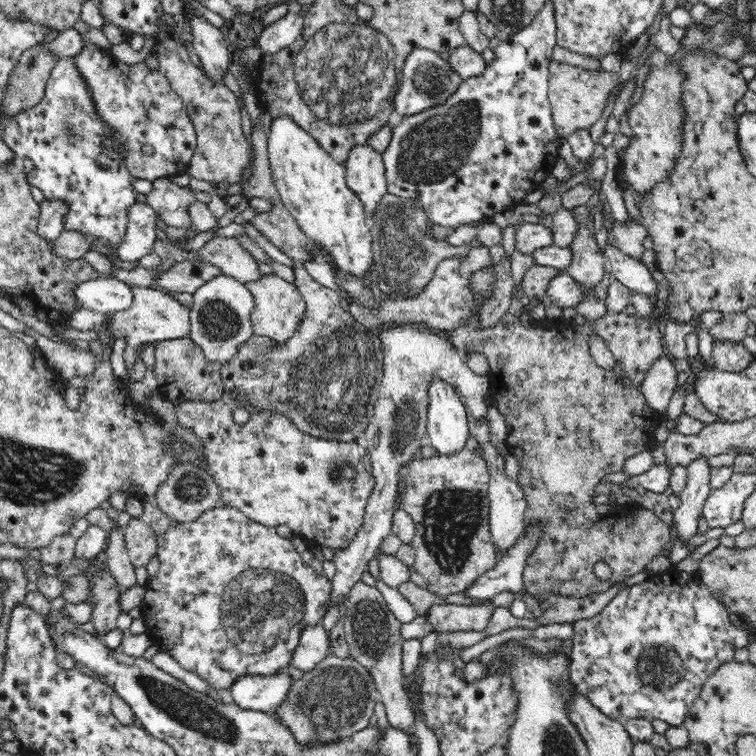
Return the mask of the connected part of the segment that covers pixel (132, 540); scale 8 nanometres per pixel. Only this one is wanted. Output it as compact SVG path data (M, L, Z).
M131 519L123 530L126 548L135 568L146 566L157 556L157 534L144 521Z

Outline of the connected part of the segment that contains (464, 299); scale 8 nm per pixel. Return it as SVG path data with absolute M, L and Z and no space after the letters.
M485 245L474 247L468 251L468 254L463 257L452 257L442 260L435 268L434 276L430 282L424 287L424 290L418 296L407 299L388 297L385 301L380 301L376 308L362 307L350 301L347 308L348 313L352 315L354 320L362 323L368 329L378 329L381 324L390 322L396 323L420 323L424 327L439 329L441 332L447 332L457 328L465 319L468 319L470 308L474 304L474 293L470 289L469 279L472 274L482 268L494 266L494 262L490 257L489 247Z

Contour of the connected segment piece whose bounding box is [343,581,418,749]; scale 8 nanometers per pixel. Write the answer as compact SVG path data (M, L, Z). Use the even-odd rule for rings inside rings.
M358 581L352 587L350 596L345 602L346 615L344 619L345 640L349 646L349 656L356 662L359 662L364 668L369 670L369 673L374 679L376 688L378 689L380 700L385 706L386 716L390 727L406 731L406 735L410 737L408 745L412 749L418 748L418 739L414 737L414 712L410 709L410 702L408 702L408 695L402 687L402 665L403 665L403 646L404 639L400 634L400 626L402 623L392 614L388 608L386 600L377 587L368 586L362 581Z

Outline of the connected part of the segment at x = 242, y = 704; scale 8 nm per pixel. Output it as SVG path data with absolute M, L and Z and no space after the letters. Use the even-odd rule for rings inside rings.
M286 670L270 676L246 674L232 682L230 698L242 709L271 713L286 698L292 682Z

